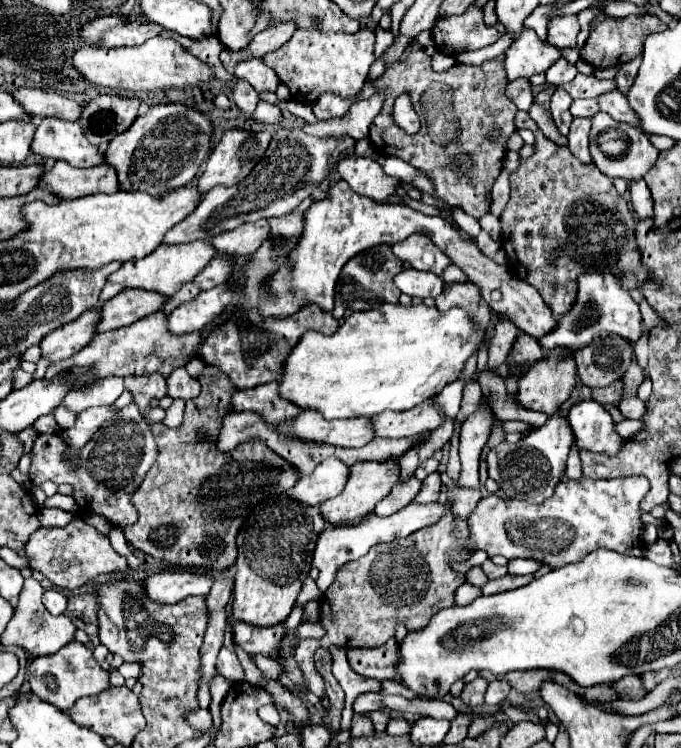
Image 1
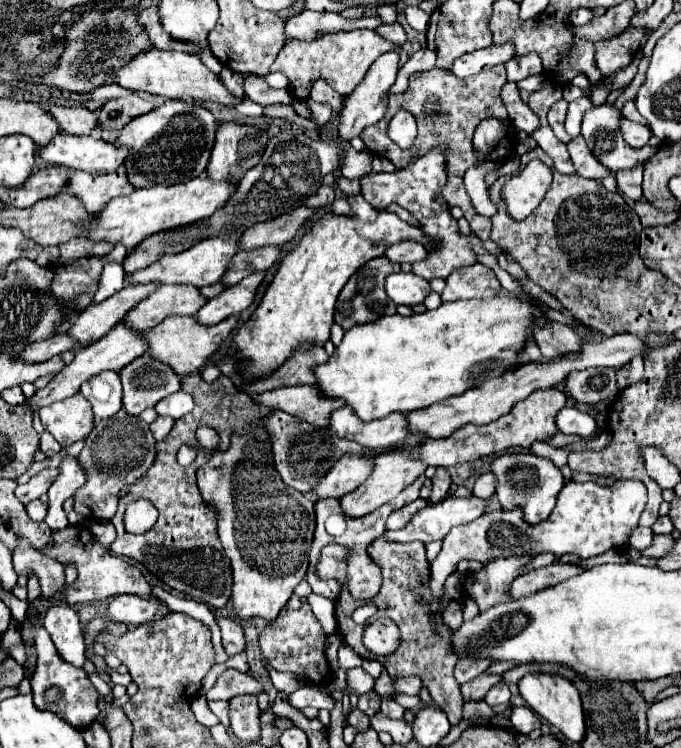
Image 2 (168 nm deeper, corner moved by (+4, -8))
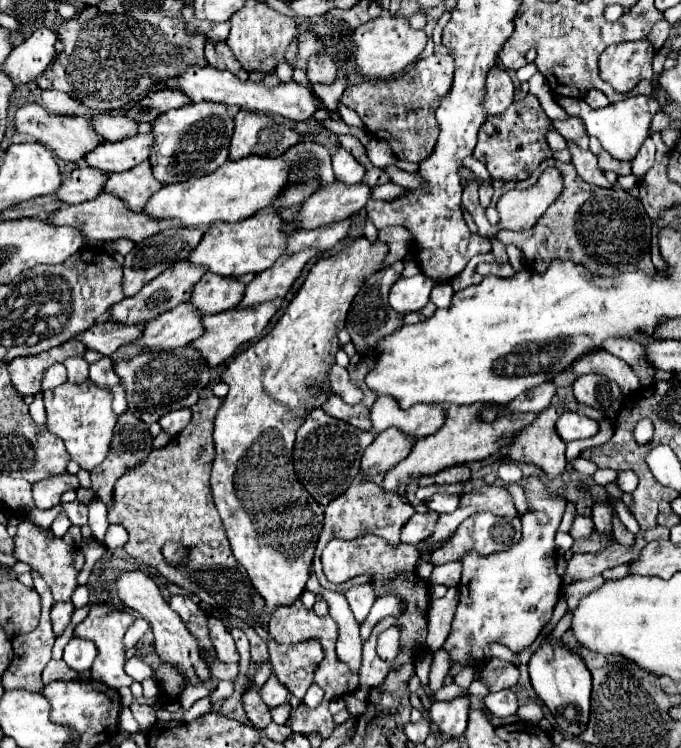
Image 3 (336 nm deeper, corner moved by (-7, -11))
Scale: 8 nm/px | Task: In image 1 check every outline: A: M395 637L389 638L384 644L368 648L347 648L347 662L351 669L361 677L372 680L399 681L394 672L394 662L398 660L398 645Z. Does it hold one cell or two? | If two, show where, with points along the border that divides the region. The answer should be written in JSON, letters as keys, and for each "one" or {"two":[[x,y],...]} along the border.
{"A":"one"}

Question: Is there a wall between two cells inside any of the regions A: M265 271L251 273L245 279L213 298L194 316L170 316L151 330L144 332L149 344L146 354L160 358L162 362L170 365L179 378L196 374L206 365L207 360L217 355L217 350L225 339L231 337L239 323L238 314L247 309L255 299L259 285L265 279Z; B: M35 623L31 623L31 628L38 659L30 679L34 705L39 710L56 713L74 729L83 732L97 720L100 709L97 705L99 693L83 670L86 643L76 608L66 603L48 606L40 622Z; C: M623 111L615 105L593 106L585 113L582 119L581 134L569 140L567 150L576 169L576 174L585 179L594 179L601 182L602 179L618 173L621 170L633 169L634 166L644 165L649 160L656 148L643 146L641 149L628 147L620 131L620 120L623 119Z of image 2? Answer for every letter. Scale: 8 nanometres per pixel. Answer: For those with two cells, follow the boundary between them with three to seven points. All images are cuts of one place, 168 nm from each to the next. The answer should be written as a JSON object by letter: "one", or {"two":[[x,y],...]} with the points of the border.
{"A":{"two":[[194,315],[203,324],[210,325],[231,314],[237,315]]},"B":{"two":[[40,622],[50,637],[57,654],[63,660],[82,668]]},"C":{"two":[[580,134],[592,154],[611,173]]}}

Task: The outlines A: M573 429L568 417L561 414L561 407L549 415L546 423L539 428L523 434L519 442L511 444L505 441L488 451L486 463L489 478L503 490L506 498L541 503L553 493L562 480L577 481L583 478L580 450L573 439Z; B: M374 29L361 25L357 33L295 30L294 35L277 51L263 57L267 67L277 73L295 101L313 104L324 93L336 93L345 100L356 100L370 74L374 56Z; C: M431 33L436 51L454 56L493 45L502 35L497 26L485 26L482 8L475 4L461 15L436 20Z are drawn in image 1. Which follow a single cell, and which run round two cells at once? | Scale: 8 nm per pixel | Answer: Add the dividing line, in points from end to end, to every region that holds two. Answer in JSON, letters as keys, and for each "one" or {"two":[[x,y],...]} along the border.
{"A":{"two":[[575,439],[566,455],[563,473],[565,478]]},"B":"one","C":"one"}

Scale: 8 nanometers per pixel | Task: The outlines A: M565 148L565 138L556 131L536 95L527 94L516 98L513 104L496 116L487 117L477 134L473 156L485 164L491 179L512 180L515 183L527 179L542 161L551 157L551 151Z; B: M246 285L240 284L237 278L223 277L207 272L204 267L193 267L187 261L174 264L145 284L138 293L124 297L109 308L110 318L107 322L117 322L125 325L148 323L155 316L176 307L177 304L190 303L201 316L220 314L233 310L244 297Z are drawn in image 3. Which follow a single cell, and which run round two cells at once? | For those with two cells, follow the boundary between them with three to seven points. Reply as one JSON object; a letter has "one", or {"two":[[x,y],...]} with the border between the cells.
{"A":{"two":[[551,121],[543,133],[544,139],[551,150]]},"B":{"two":[[206,271],[191,287],[187,302]]}}

